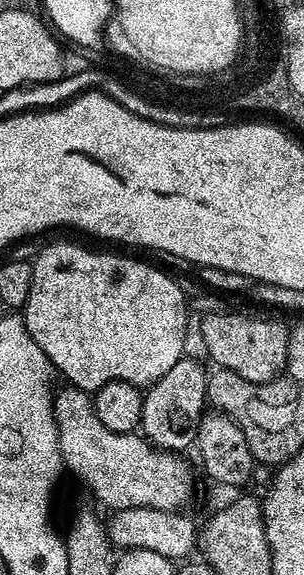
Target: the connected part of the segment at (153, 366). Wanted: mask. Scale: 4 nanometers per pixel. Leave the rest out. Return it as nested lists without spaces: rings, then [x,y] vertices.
[[[51,243],[43,252],[34,256],[31,263],[33,282],[29,284],[29,297],[21,308],[21,318],[25,329],[29,329],[29,337],[41,345],[41,353],[49,357],[52,368],[64,375],[66,382],[73,387],[80,387],[82,391],[93,393],[101,389],[109,381],[129,381],[134,387],[146,389],[156,383],[179,359],[184,358],[183,346],[187,343],[187,299],[183,291],[162,271],[151,263],[142,263],[139,259],[130,259],[127,255],[110,255],[107,251],[90,251],[87,247],[78,247],[75,243]]]

